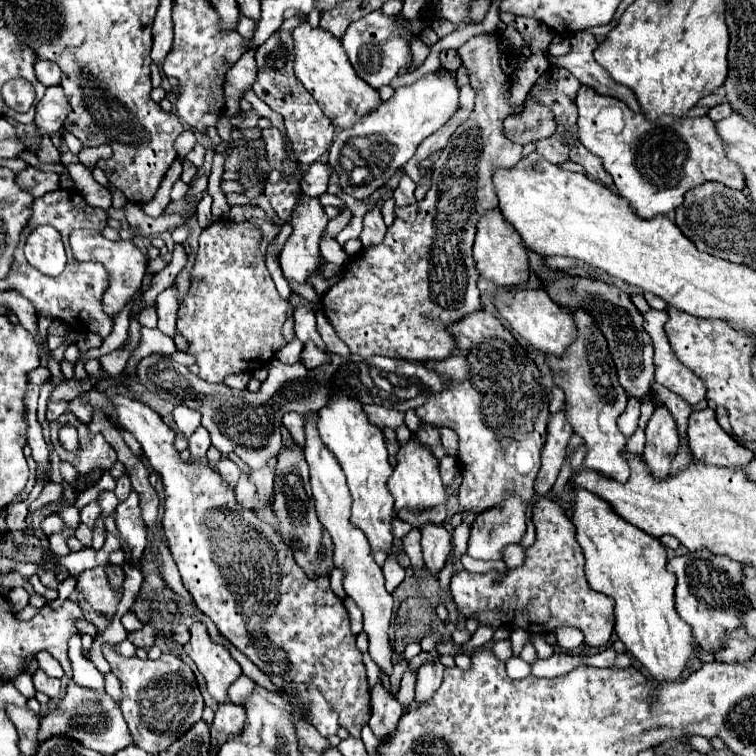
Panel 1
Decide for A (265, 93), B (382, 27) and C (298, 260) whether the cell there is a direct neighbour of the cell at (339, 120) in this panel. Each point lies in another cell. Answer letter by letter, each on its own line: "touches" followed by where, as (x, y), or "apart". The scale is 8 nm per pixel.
A: touches (305, 87)
B: touches (367, 82)
C: apart

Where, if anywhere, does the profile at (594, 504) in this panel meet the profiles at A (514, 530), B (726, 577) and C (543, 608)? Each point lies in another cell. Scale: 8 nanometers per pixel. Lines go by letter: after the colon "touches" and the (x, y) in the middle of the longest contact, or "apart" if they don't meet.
A: apart
B: touches (674, 603)
C: touches (585, 574)

